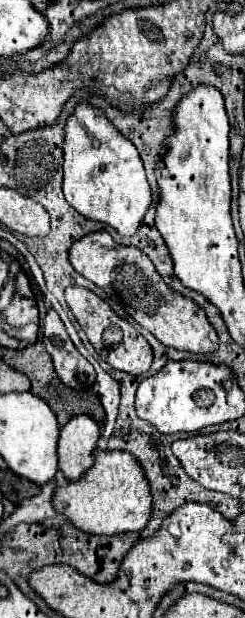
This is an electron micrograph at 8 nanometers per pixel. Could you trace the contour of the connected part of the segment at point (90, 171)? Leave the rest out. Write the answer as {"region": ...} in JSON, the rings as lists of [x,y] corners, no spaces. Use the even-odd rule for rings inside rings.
{"region":[[[80,104],[76,112],[68,118],[62,168],[64,168],[64,184],[62,184],[64,198],[74,210],[78,210],[88,220],[112,226],[120,236],[134,236],[140,230],[142,220],[152,204],[152,190],[146,180],[146,170],[136,146],[128,142],[118,130],[114,130],[114,126],[104,118],[104,112],[88,104]]]}

